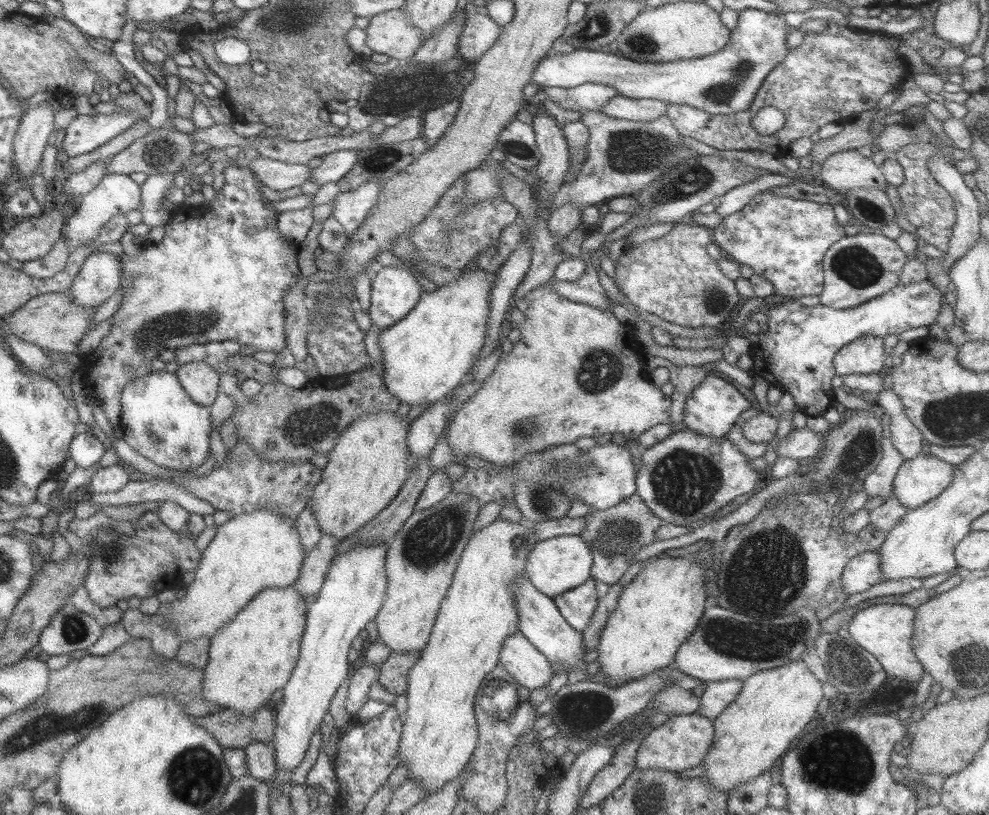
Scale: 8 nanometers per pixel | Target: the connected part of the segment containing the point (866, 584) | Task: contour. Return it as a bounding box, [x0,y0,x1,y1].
[839,550,882,595]

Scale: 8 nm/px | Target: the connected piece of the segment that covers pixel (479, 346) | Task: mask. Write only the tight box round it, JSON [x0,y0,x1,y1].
[377,269,495,407]

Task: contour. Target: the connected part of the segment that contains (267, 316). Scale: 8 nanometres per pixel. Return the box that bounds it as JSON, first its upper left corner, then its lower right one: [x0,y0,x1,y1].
[82,163,300,430]

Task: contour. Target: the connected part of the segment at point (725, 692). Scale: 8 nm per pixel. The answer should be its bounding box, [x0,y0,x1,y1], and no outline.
[697,679,741,721]

